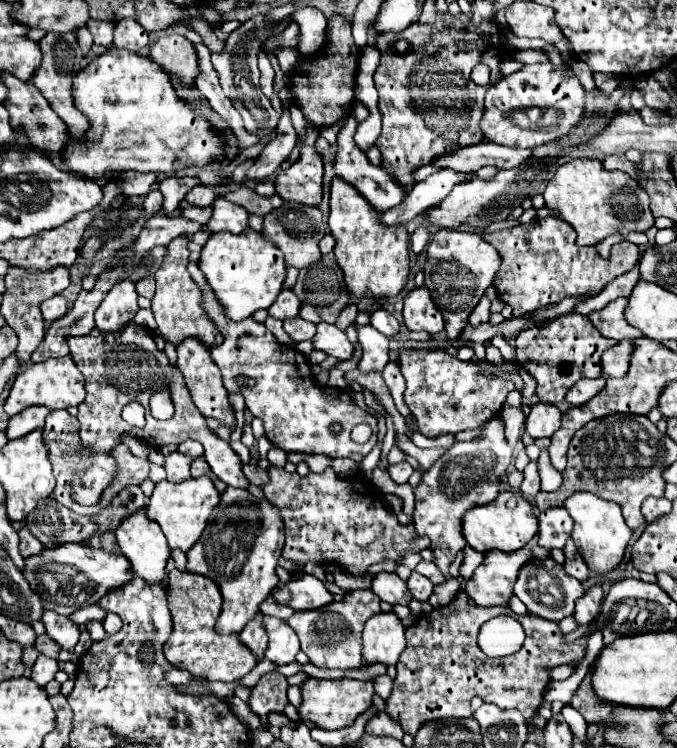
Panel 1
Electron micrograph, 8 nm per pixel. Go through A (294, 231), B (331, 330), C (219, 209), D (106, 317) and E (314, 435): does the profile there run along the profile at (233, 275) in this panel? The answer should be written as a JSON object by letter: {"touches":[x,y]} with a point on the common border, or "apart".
{"A":{"touches":[276,247]},"B":"apart","C":{"touches":[229,231]},"D":"apart","E":{"touches":[218,298]}}

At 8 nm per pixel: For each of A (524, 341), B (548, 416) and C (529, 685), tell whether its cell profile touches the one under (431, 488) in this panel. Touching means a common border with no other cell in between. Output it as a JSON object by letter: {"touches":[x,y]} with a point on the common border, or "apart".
{"A":"apart","B":"apart","C":{"touches":[447,603]}}

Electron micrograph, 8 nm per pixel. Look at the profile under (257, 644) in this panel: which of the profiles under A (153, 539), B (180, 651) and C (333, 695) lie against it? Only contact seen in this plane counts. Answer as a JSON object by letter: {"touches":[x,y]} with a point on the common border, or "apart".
{"A":"apart","B":{"touches":[247,647]},"C":"apart"}

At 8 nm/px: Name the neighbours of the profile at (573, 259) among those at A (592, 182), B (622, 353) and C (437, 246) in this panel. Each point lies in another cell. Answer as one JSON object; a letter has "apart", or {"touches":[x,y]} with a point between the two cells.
{"A":{"touches":[575,234]},"B":"apart","C":{"touches":[498,253]}}

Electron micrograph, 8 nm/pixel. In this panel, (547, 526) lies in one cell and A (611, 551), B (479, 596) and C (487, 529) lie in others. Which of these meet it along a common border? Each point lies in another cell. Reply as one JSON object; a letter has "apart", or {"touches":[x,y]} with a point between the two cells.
{"A":{"touches":[571,518]},"B":{"touches":[541,546]},"C":{"touches":[537,527]}}

